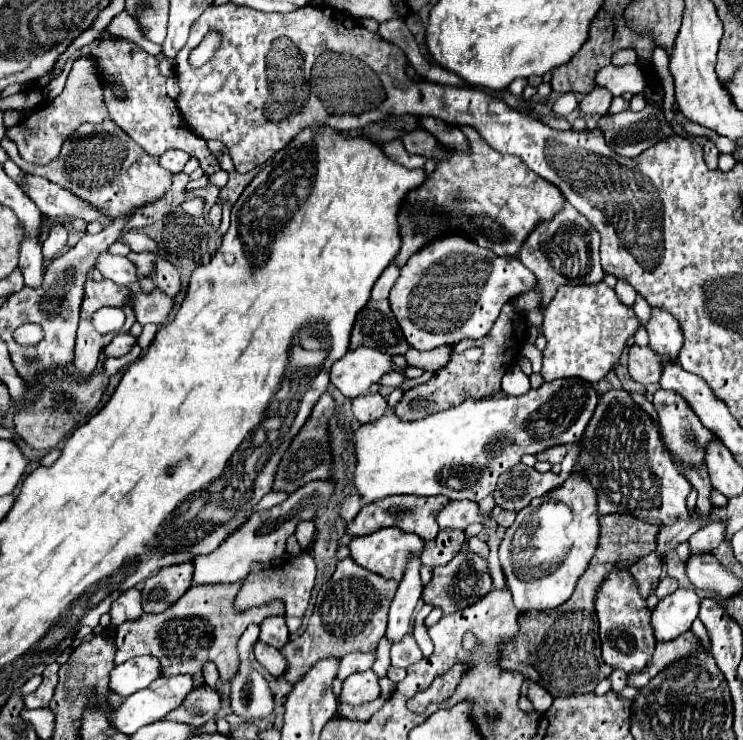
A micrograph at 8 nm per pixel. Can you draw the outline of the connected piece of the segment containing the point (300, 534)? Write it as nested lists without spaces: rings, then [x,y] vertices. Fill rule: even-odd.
[[[301,521],[295,529],[295,537],[301,545],[303,551],[309,551],[309,545],[311,545],[311,539],[313,539],[313,533],[315,533],[315,523],[313,521]]]

